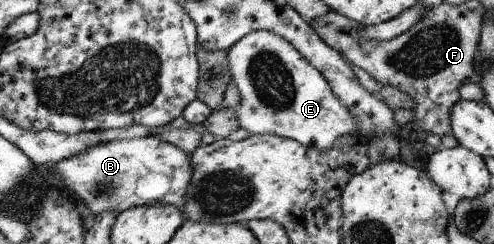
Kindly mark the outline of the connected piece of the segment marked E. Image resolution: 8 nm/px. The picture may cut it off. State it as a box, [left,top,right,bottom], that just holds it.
[228,30,359,151]

